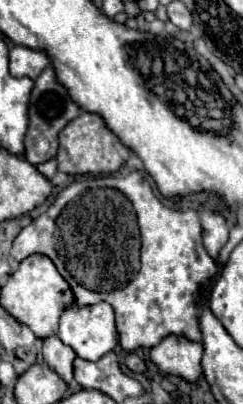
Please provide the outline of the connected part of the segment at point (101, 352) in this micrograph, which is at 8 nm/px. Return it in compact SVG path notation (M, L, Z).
M105 302L101 304L93 304L93 306L79 306L79 304L71 304L63 314L61 314L61 322L59 322L59 330L57 330L57 338L71 346L73 352L89 362L99 360L101 356L105 356L107 352L111 352L117 346L117 330L115 330L115 320L113 320L113 308Z

